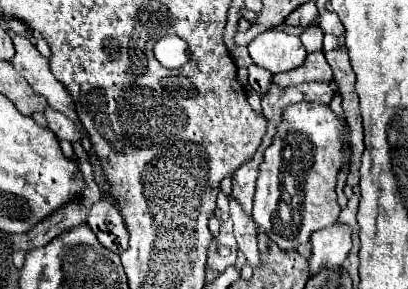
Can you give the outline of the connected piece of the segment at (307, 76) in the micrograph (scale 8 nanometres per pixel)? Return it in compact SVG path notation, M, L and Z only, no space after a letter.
M314 51L308 53L306 61L302 63L302 67L296 67L294 71L282 73L282 79L274 77L272 79L276 85L280 87L288 87L288 85L300 85L300 83L308 83L308 81L332 81L332 69L326 63L326 57L322 51Z

